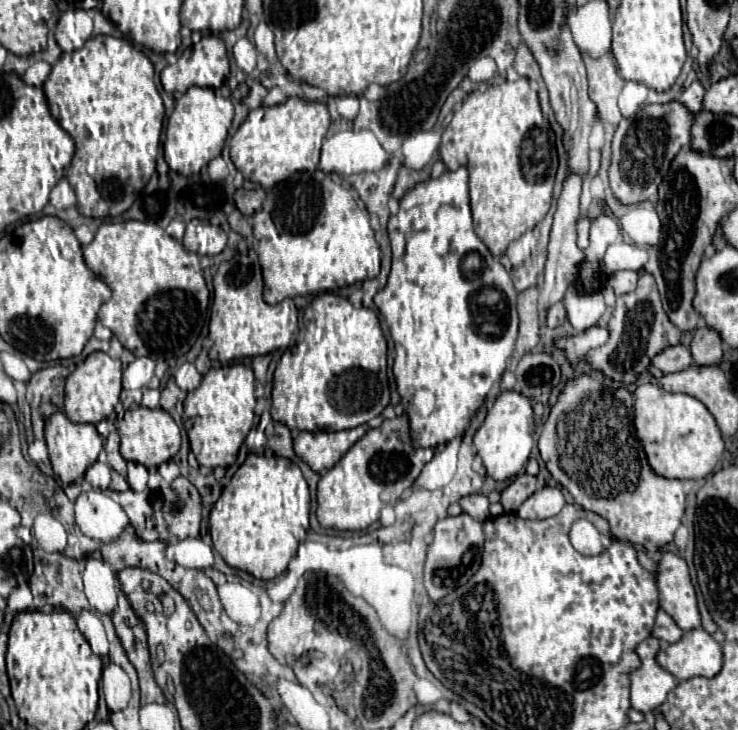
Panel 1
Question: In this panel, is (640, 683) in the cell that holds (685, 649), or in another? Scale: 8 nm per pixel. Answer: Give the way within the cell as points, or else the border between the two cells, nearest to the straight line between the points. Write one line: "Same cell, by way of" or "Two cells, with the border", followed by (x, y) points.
Two cells, with the border (662, 644), (661, 650), (657, 653), (657, 661), (663, 669), (666, 669), (675, 679), (678, 679), (678, 682)

